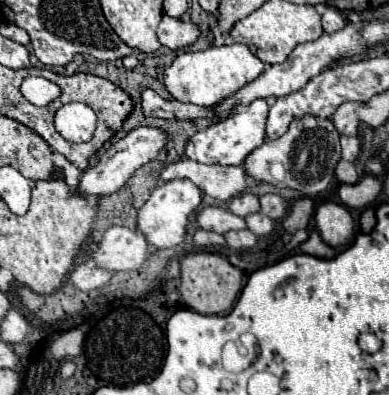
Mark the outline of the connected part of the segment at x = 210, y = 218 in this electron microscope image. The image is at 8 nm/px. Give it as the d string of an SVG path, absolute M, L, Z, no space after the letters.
M205 207L197 215L197 223L201 229L215 231L215 233L227 233L233 229L245 229L245 219L239 215L233 215L225 207Z

